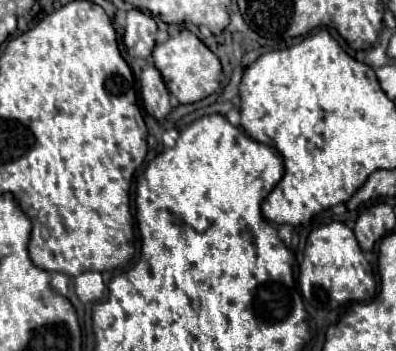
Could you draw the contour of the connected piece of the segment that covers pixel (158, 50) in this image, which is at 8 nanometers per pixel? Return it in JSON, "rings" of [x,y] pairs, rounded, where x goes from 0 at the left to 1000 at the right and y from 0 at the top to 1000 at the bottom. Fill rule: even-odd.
{"rings":[[[457,85],[442,103],[427,103],[427,114],[396,125],[381,171],[396,188],[396,199],[412,211],[412,228],[422,234],[427,262],[457,296],[513,285],[518,274],[538,268],[553,251],[553,222],[558,222],[553,165],[477,85]]]}

